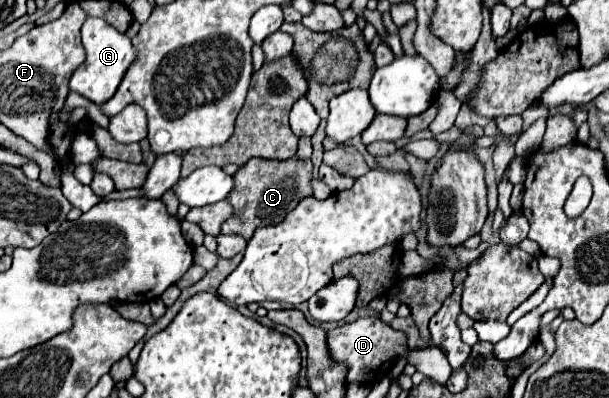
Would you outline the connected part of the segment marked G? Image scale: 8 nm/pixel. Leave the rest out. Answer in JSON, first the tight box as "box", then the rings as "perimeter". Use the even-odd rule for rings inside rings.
{"box":[71,17,137,105],"perimeter":[[[89,17],[83,23],[83,47],[87,51],[87,59],[85,63],[73,73],[71,77],[71,91],[87,97],[89,101],[93,101],[95,105],[103,105],[105,101],[109,101],[113,97],[113,93],[117,91],[125,71],[129,69],[129,65],[135,61],[137,51],[131,43],[131,39],[125,33],[119,33],[115,27],[111,27],[107,21],[99,19],[99,17]]]}

